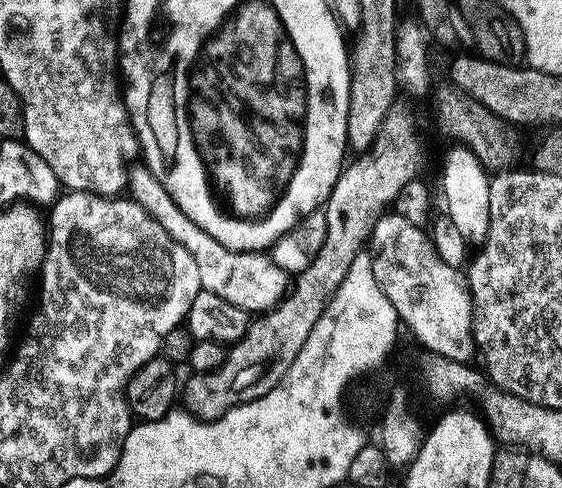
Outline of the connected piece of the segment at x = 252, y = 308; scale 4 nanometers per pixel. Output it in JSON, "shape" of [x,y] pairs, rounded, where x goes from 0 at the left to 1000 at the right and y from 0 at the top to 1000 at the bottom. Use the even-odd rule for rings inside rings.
{"shape":[[[254,342],[247,350],[238,348],[230,387],[235,410],[247,414],[290,465],[290,473],[304,482],[308,494],[326,498],[326,506],[340,514],[340,531],[347,531],[347,547],[354,547],[359,592],[390,605],[390,613],[404,613],[404,621],[418,621],[418,629],[436,635],[445,645],[461,645],[488,631],[507,607],[518,580],[516,561],[496,549],[466,516],[420,518],[416,510],[397,506],[390,490],[379,490],[368,473],[361,473],[361,465],[354,465],[354,457],[336,449],[319,428],[319,416],[311,416],[311,408],[297,400],[290,375],[276,367],[267,346]]]}

